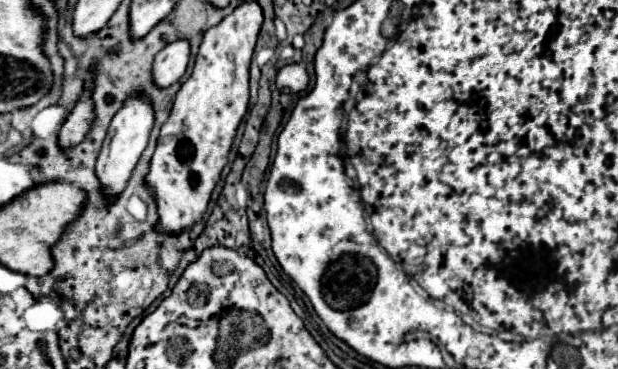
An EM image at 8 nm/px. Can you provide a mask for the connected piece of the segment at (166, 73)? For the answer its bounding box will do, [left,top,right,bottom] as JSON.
[153,38,191,86]

